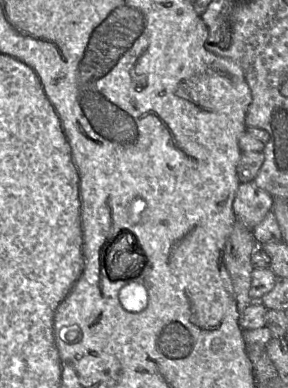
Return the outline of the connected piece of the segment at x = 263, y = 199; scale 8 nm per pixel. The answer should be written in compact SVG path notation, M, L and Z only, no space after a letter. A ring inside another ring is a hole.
M254 180L239 184L233 201L233 211L237 221L247 228L252 230L272 210L272 207L272 196L257 187Z

